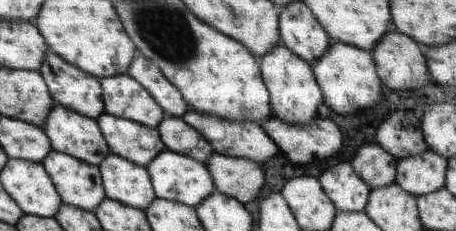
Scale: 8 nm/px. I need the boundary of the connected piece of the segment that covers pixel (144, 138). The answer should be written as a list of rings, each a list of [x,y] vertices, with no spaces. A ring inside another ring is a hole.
[[[102,113],[96,124],[106,141],[109,153],[114,153],[138,166],[145,167],[158,153],[165,150],[155,128],[148,128],[124,119]]]

